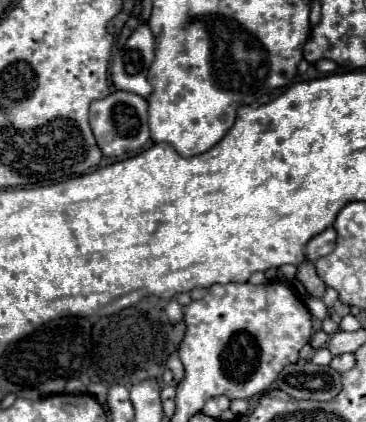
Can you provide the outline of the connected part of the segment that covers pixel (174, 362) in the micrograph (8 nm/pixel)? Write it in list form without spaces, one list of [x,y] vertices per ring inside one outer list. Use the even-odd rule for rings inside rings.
[[[174,351],[168,361],[166,361],[166,367],[174,373],[174,381],[180,381],[184,377],[184,367],[182,367],[182,361],[180,361],[180,355],[178,351]]]

